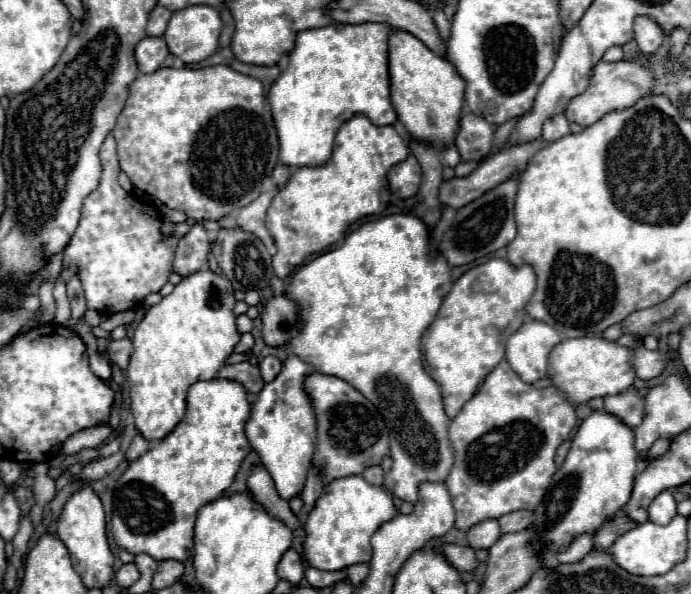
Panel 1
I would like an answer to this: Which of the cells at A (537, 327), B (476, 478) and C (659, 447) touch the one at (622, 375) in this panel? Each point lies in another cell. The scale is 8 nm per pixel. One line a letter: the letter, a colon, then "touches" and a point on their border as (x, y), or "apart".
A: touches (549, 356)
B: touches (564, 394)
C: apart

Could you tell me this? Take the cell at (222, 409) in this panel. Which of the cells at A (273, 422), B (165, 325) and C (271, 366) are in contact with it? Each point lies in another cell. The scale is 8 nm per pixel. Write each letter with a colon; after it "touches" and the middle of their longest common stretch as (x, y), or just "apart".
A: touches (245, 430)
B: touches (185, 407)
C: apart

